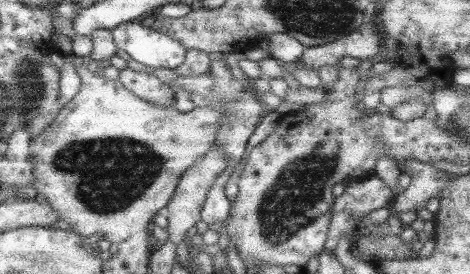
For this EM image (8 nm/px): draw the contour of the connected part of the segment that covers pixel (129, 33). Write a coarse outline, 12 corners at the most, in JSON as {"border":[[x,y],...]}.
{"border":[[134,21],[109,30],[115,48],[147,68],[179,66],[186,50]]}

